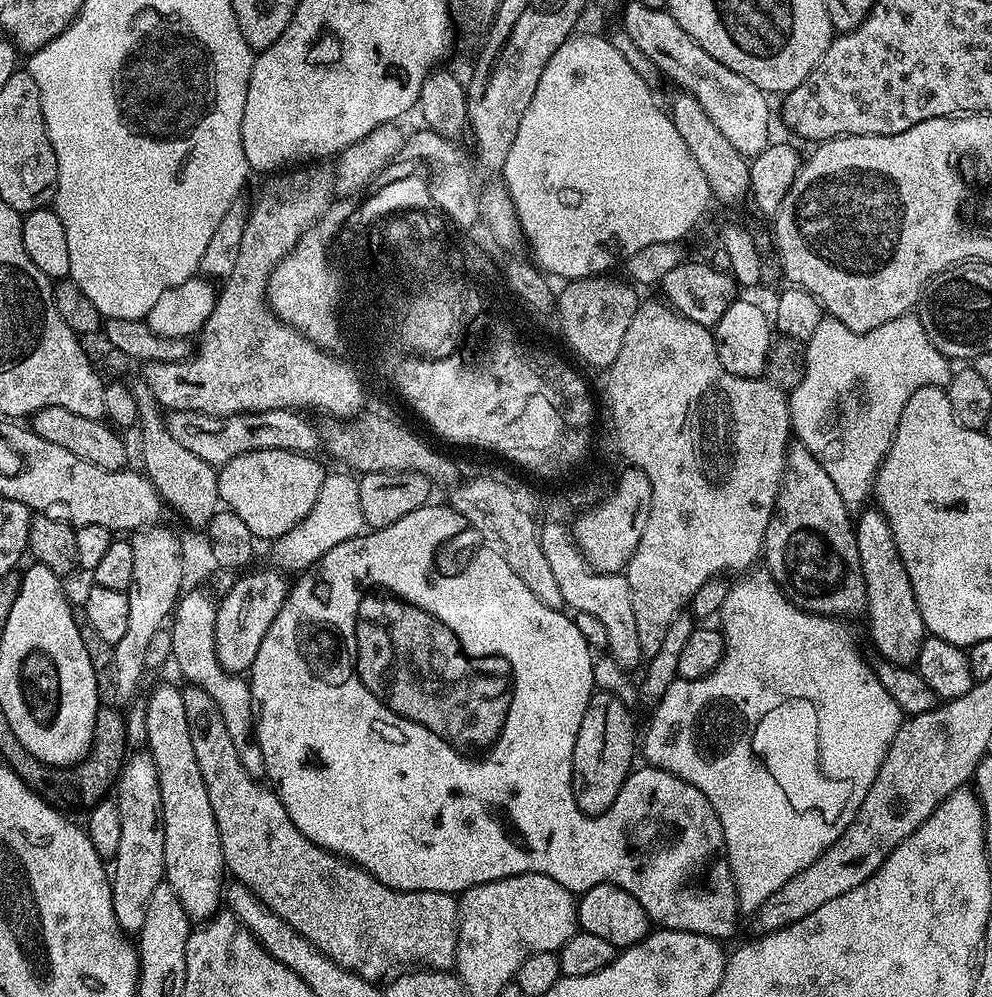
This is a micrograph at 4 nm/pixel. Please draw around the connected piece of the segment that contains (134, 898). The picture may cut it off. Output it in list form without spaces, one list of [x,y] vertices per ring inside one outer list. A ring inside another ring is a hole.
[[[146,752],[133,753],[124,765],[116,787],[116,805],[118,814],[122,814],[122,839],[118,842],[118,854],[110,872],[112,881],[112,905],[114,918],[121,932],[125,934],[139,933],[142,922],[146,922],[146,902],[150,902],[150,894],[165,879],[164,875],[164,819],[162,818],[161,791],[158,785],[157,767]]]

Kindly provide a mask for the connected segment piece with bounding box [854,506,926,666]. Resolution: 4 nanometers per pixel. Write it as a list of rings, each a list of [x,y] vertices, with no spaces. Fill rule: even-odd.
[[[868,507],[854,520],[858,558],[862,562],[862,578],[866,582],[868,632],[872,635],[873,646],[880,651],[879,655],[883,659],[894,664],[912,666],[915,665],[922,642],[926,639],[922,614],[914,598],[914,586],[910,586],[910,574],[906,574],[906,566],[902,566],[900,551],[886,518],[879,508]]]

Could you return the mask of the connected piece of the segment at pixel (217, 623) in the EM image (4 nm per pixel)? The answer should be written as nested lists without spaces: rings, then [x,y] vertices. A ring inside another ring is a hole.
[[[267,567],[261,572],[245,571],[241,575],[245,576],[234,581],[224,597],[219,597],[214,618],[214,650],[222,670],[244,674],[251,669],[254,658],[258,658],[258,646],[262,646],[262,638],[266,638],[266,630],[270,630],[270,622],[278,618],[278,610],[282,610],[282,602],[286,602],[289,577],[275,567]]]

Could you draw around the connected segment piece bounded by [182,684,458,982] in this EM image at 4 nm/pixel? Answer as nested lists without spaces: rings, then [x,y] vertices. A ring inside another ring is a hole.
[[[188,684],[182,691],[182,702],[186,705],[186,722],[190,725],[194,758],[198,758],[198,770],[202,770],[202,782],[206,782],[206,794],[210,794],[214,822],[218,822],[224,867],[231,875],[232,872],[236,875],[233,877],[239,883],[247,886],[273,914],[281,916],[299,936],[306,937],[324,957],[363,980],[379,981],[379,976],[391,964],[419,966],[434,972],[455,969],[458,900],[453,893],[398,892],[378,882],[378,878],[371,876],[365,868],[310,842],[310,838],[303,836],[298,826],[294,826],[290,814],[286,814],[286,806],[282,806],[275,791],[257,777],[246,774],[242,762],[238,762],[234,742],[230,742],[226,722],[222,722],[222,714],[218,714],[218,706],[214,706],[214,698],[210,698],[206,690]]]

